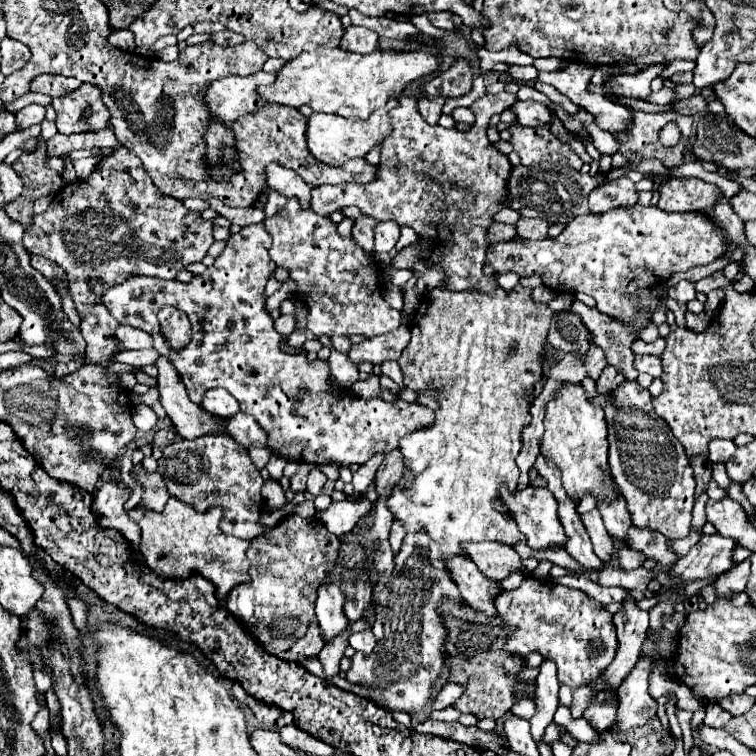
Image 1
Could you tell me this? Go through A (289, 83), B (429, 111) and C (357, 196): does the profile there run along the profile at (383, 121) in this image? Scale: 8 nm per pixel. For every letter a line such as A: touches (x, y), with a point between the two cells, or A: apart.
A: touches (354, 116)
B: apart
C: touches (390, 121)

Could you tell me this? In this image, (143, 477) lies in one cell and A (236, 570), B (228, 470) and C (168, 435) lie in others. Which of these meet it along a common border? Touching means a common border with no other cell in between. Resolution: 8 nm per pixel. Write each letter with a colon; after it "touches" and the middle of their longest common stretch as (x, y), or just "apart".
A: touches (153, 509)
B: touches (164, 483)
C: apart

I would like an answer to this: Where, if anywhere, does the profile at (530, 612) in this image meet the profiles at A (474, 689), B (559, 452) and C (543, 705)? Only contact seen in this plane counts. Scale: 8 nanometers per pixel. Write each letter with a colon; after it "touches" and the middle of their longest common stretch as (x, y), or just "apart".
A: touches (507, 637)
B: apart
C: touches (556, 669)

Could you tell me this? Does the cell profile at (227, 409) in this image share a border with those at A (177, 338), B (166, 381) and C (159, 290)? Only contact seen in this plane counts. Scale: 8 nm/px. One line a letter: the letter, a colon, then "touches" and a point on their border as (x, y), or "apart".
A: apart
B: touches (210, 413)
C: touches (227, 392)

